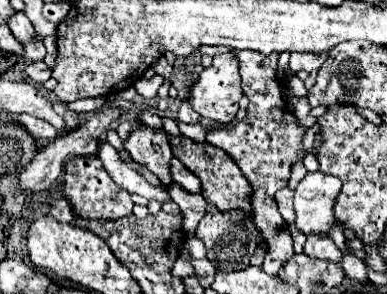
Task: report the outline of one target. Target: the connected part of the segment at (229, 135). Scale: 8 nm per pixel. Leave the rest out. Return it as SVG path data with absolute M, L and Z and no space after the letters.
M237 51L237 59L243 81L243 93L249 97L249 115L243 123L237 123L229 129L207 131L207 143L231 155L231 159L241 169L243 177L247 177L247 181L251 183L251 209L255 215L255 225L269 247L269 253L263 261L263 271L269 275L277 275L281 265L289 261L295 255L295 251L293 237L277 211L273 195L275 191L287 187L293 163L305 159L307 149L303 147L303 137L307 133L307 127L303 127L297 121L297 117L287 109L285 87L281 87L281 81L277 79L277 53L263 57L263 53Z

